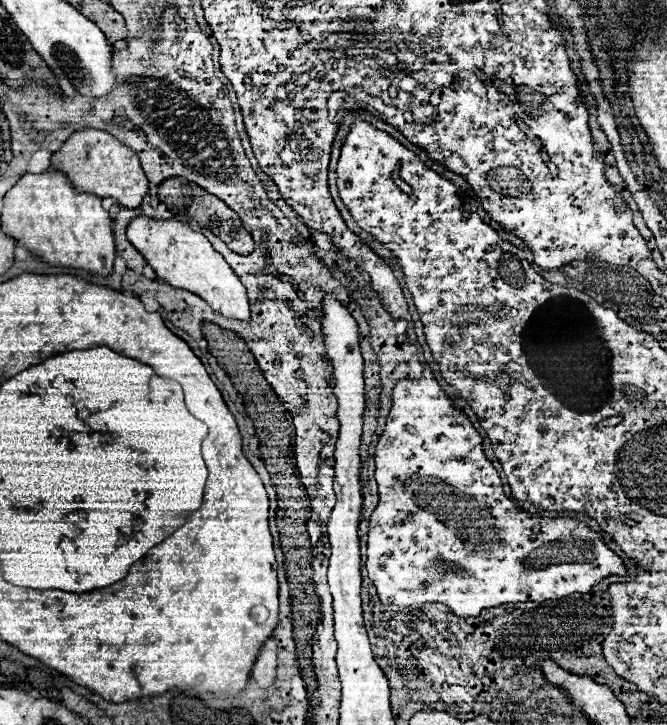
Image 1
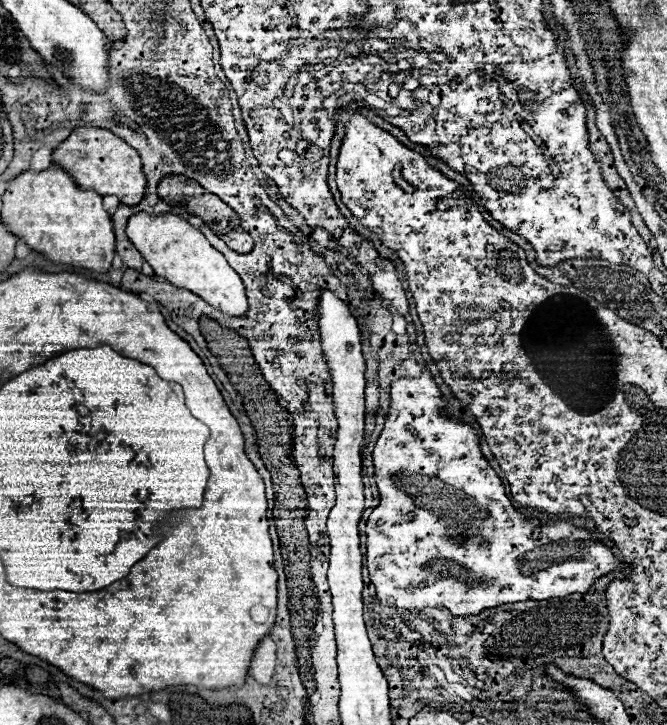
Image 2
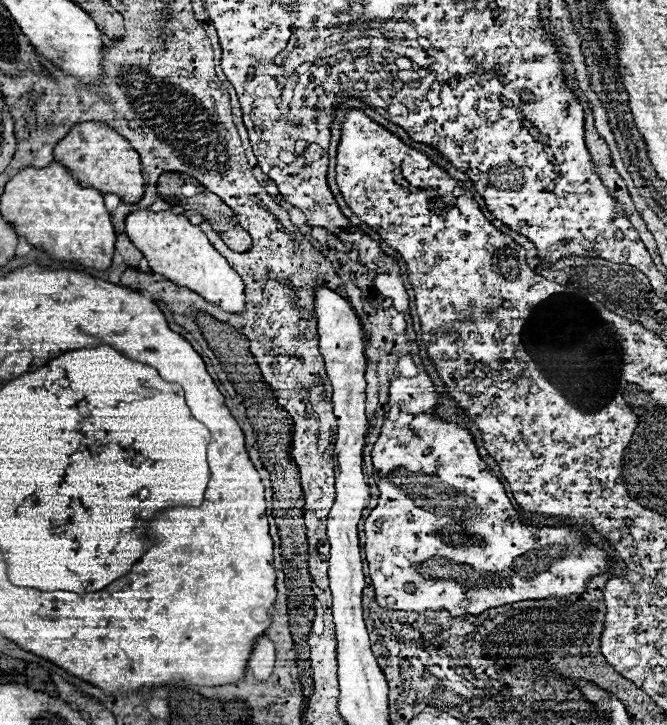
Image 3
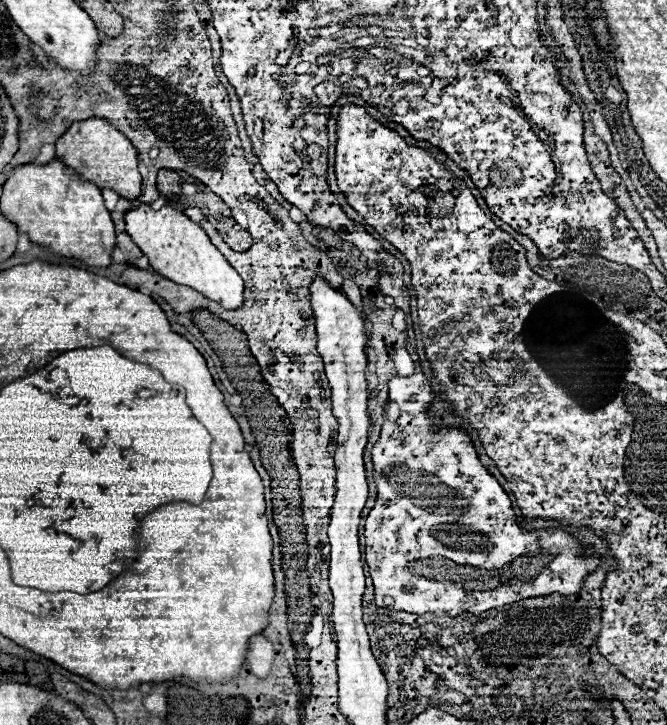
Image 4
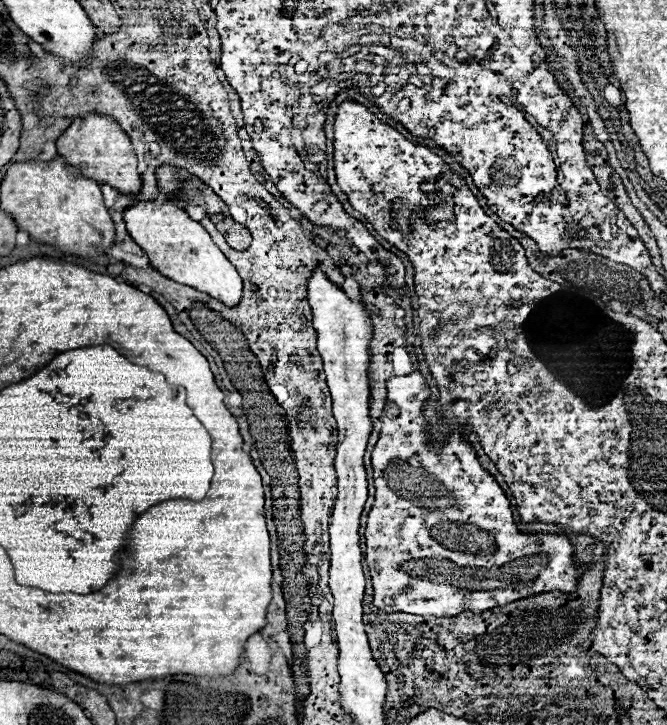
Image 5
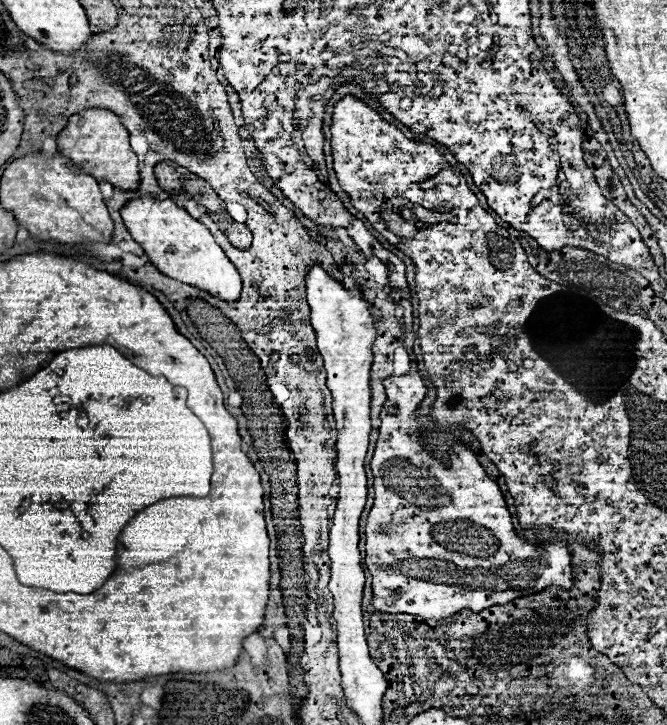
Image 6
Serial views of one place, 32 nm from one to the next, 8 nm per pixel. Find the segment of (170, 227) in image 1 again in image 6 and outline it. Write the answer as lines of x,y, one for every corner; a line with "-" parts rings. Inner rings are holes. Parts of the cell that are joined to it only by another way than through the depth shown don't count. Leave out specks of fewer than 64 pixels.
150,194
128,200
120,208
122,220
132,234
132,238
144,248
150,262
166,276
206,290
226,302
238,300
242,290
242,280
234,264
222,252
222,248
214,242
214,236
208,228
192,218
184,208
180,208
174,200
158,200

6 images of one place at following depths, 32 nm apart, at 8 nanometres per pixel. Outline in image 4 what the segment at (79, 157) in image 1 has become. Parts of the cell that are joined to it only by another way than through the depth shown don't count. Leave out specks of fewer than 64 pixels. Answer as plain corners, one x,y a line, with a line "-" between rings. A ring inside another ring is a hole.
88,118
74,122
64,136
56,142
56,158
64,160
70,168
76,168
76,172
84,178
94,182
98,188
110,188
116,190
120,196
128,200
136,200
142,192
142,176
138,172
138,154
132,146
132,142
114,126
108,124
108,120

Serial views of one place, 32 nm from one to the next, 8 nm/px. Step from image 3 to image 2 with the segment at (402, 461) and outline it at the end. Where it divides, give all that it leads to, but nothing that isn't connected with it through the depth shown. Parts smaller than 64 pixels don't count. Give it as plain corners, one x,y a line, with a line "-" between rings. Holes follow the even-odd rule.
424,372
420,378
398,378
392,382
390,388
390,410
396,410
396,420
386,420
384,430
372,450
374,456
374,478
380,490
380,504
372,510
370,518
366,520
366,560
368,560
368,572
370,580
376,586
376,596
382,606
396,606
402,610
424,610
424,608
448,608
454,616
478,616
486,608
496,608
502,604
514,604
514,602
526,602
526,600
548,600
548,598
562,598
568,594
584,594
588,592
590,584
614,570
620,570
620,560
600,542
594,540
590,532
584,528
574,526
572,522
558,520
552,524
540,524
538,520
526,520
524,514
520,514
512,502
508,500
504,492
504,484
492,470
492,466
484,460
478,446
478,436
472,430
470,424
460,420
450,420
442,416
446,402
434,384
430,372

